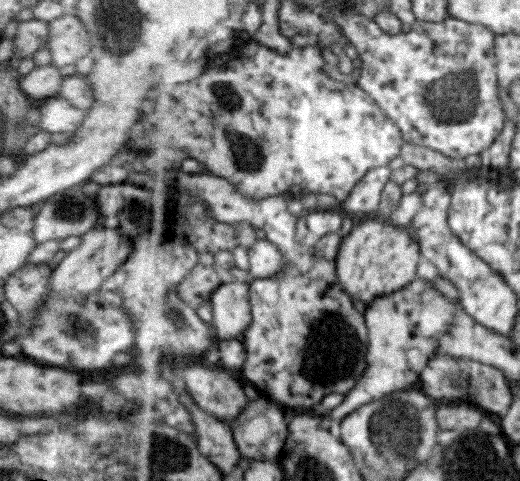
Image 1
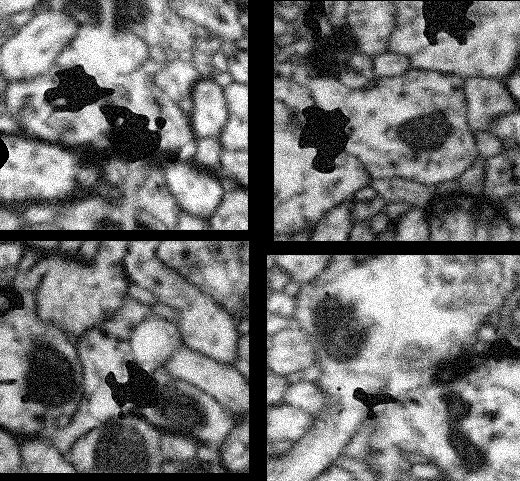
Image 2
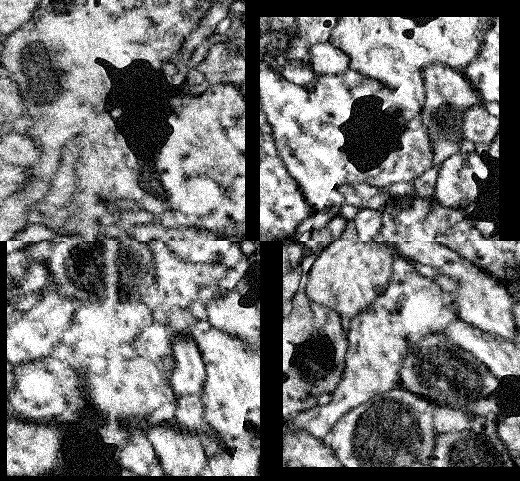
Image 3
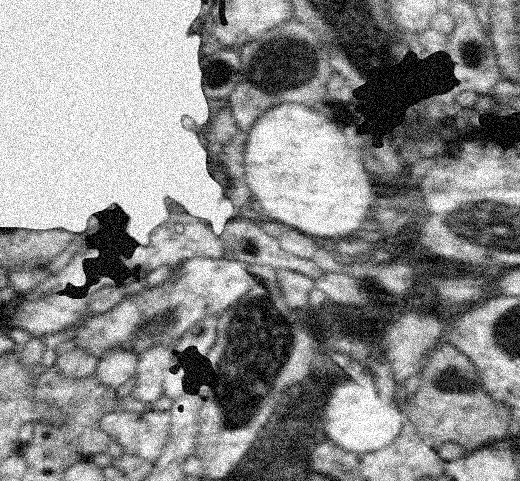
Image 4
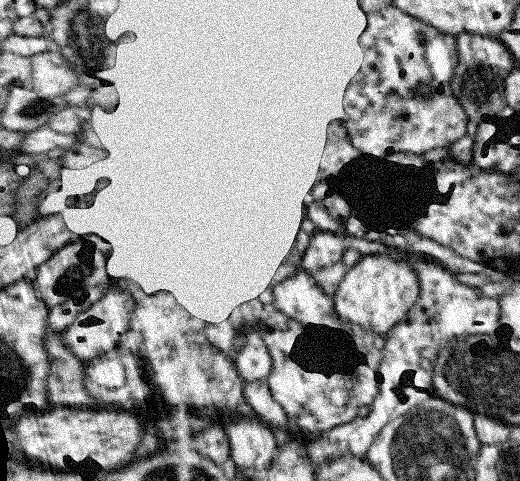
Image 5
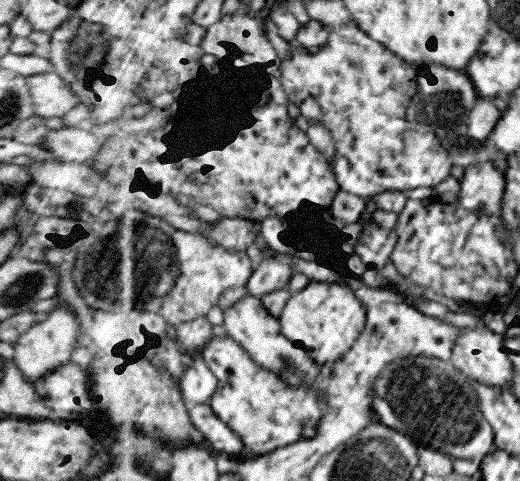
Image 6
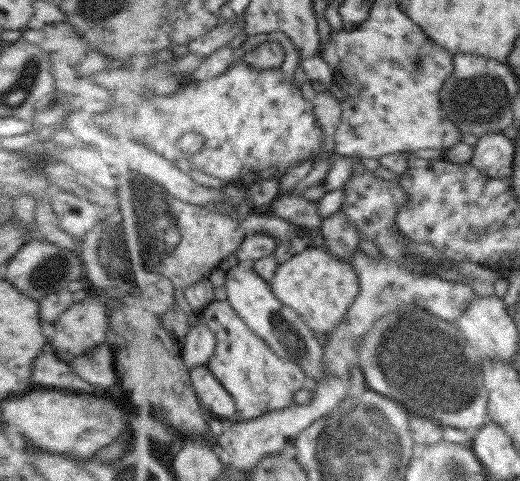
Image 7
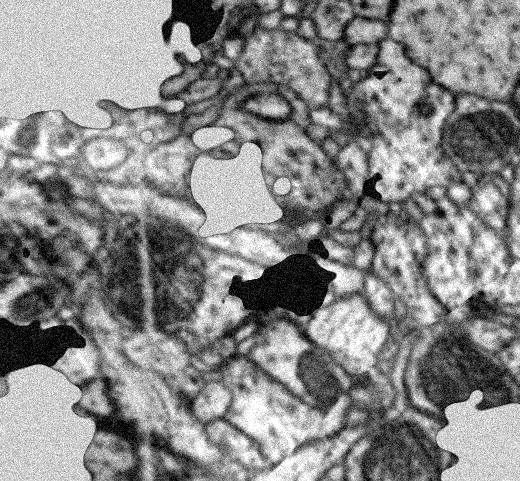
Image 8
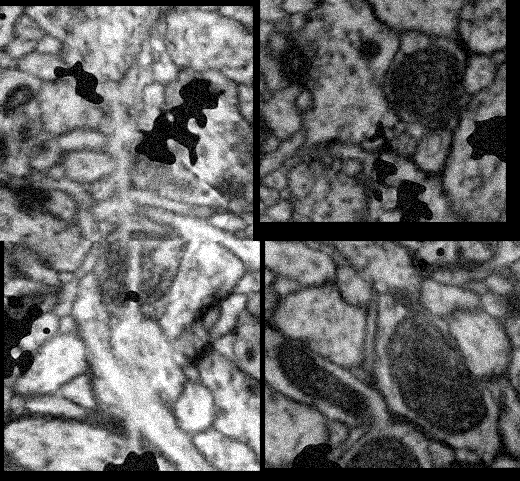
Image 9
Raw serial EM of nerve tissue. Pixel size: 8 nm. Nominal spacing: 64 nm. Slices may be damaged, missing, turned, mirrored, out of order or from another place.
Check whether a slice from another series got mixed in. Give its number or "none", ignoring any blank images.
4

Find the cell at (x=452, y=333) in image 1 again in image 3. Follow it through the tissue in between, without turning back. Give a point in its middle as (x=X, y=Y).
(x=512, y=366)

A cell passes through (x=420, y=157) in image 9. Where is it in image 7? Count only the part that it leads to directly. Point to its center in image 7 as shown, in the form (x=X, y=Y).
(x=495, y=156)

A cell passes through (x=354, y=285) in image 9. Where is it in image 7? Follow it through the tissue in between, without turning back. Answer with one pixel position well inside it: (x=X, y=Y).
(x=341, y=235)

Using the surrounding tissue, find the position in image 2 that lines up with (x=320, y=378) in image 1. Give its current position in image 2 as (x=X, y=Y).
(x=49, y=401)

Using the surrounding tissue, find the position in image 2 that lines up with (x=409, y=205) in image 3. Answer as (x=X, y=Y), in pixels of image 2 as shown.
(x=453, y=207)

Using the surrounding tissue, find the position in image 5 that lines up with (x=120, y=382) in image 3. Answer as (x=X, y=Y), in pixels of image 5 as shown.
(x=188, y=366)

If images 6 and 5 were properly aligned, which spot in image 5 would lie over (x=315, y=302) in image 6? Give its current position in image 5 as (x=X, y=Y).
(x=364, y=280)

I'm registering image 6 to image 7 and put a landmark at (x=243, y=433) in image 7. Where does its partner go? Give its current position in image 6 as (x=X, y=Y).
(x=254, y=471)

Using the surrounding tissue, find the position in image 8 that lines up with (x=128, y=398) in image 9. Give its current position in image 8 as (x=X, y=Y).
(x=143, y=404)

